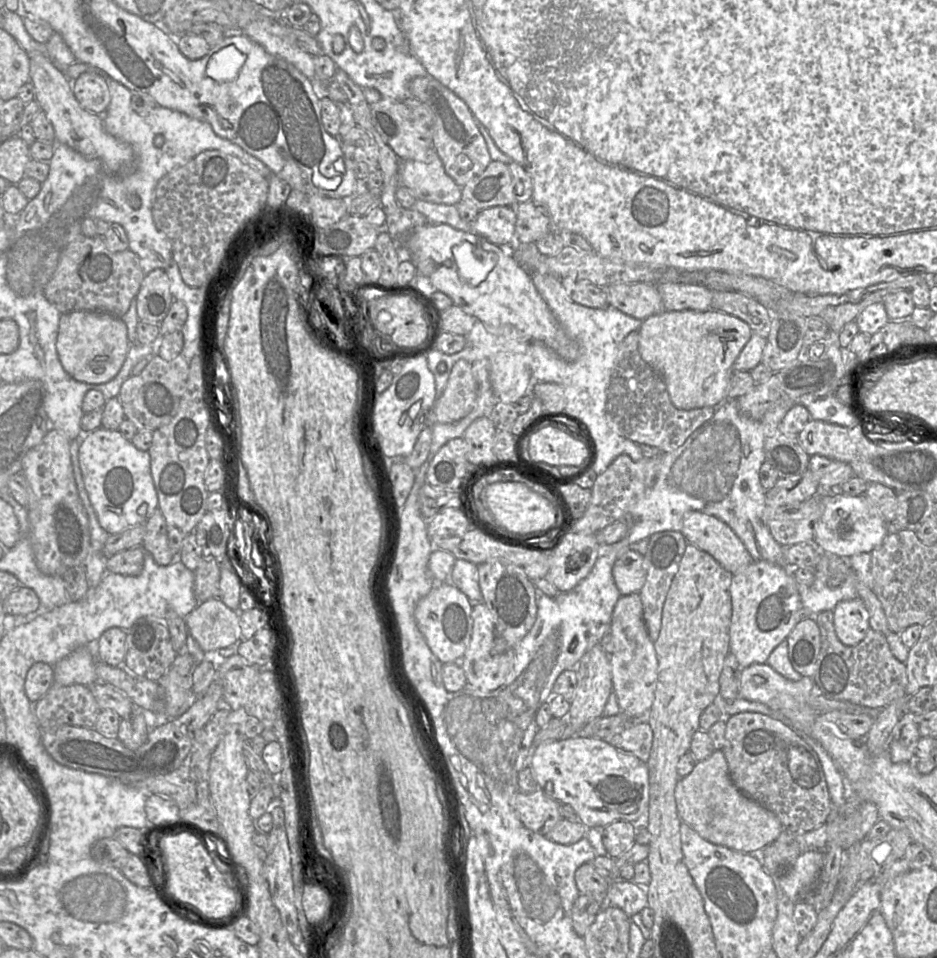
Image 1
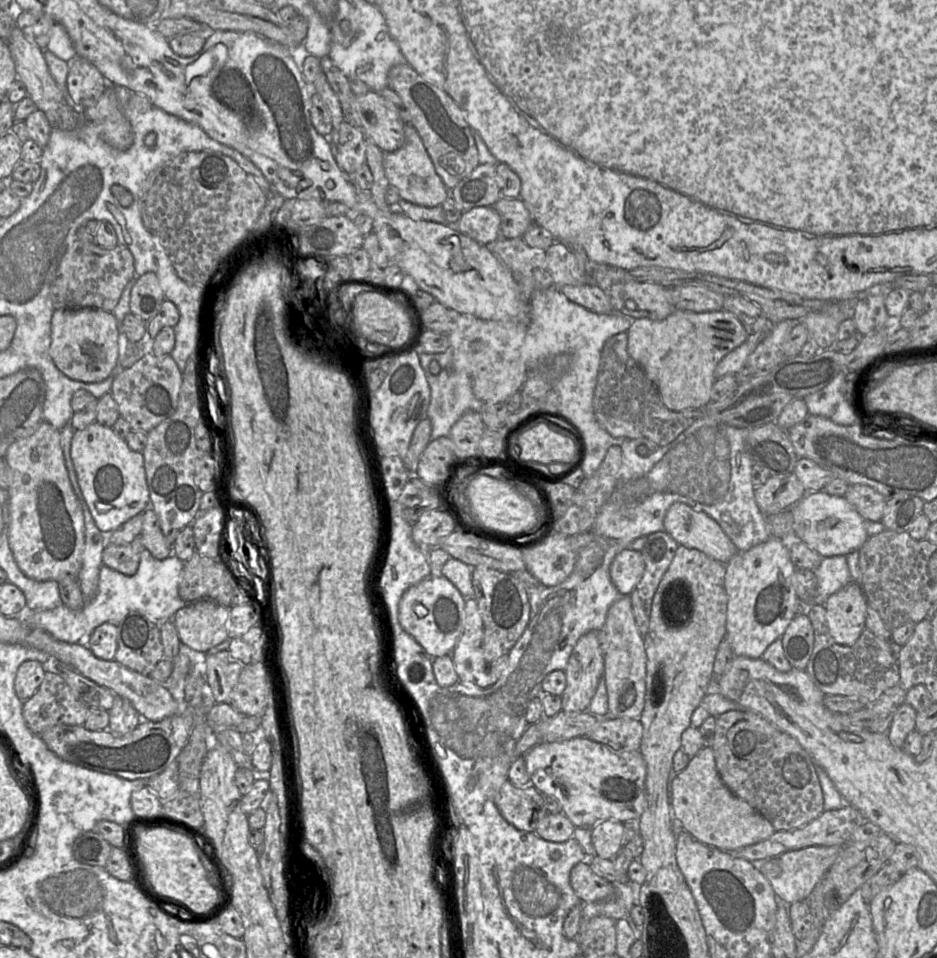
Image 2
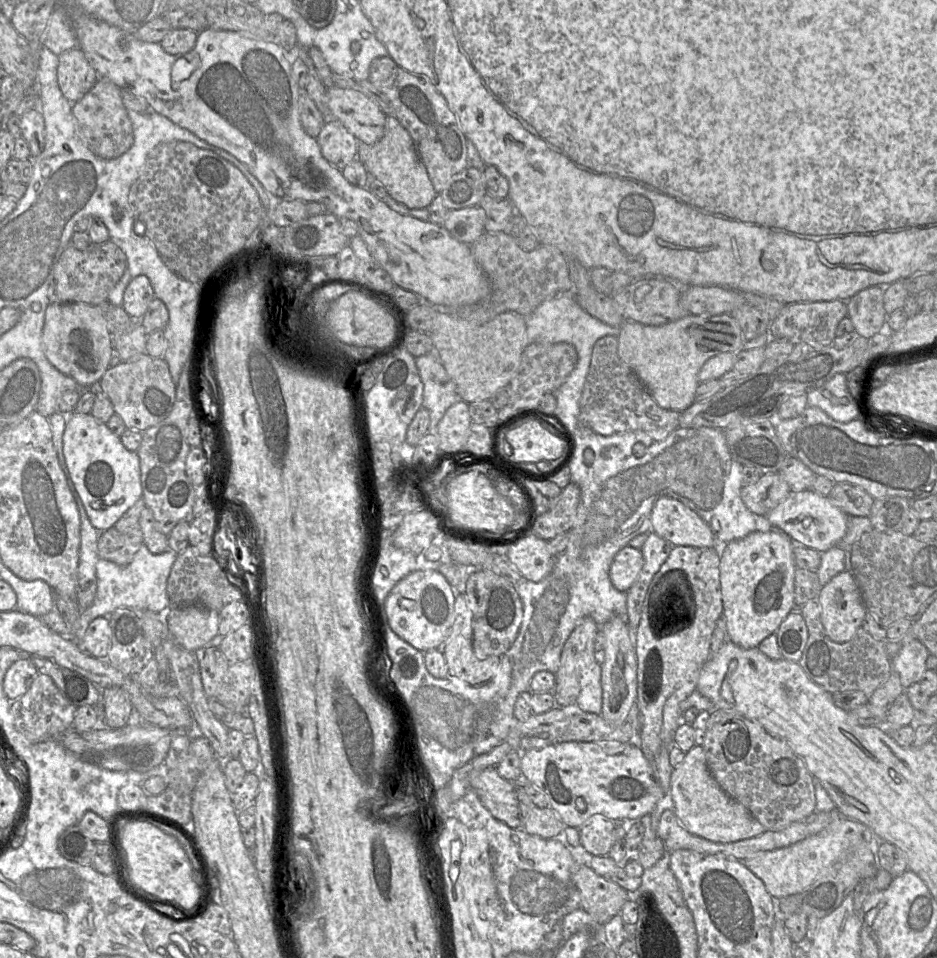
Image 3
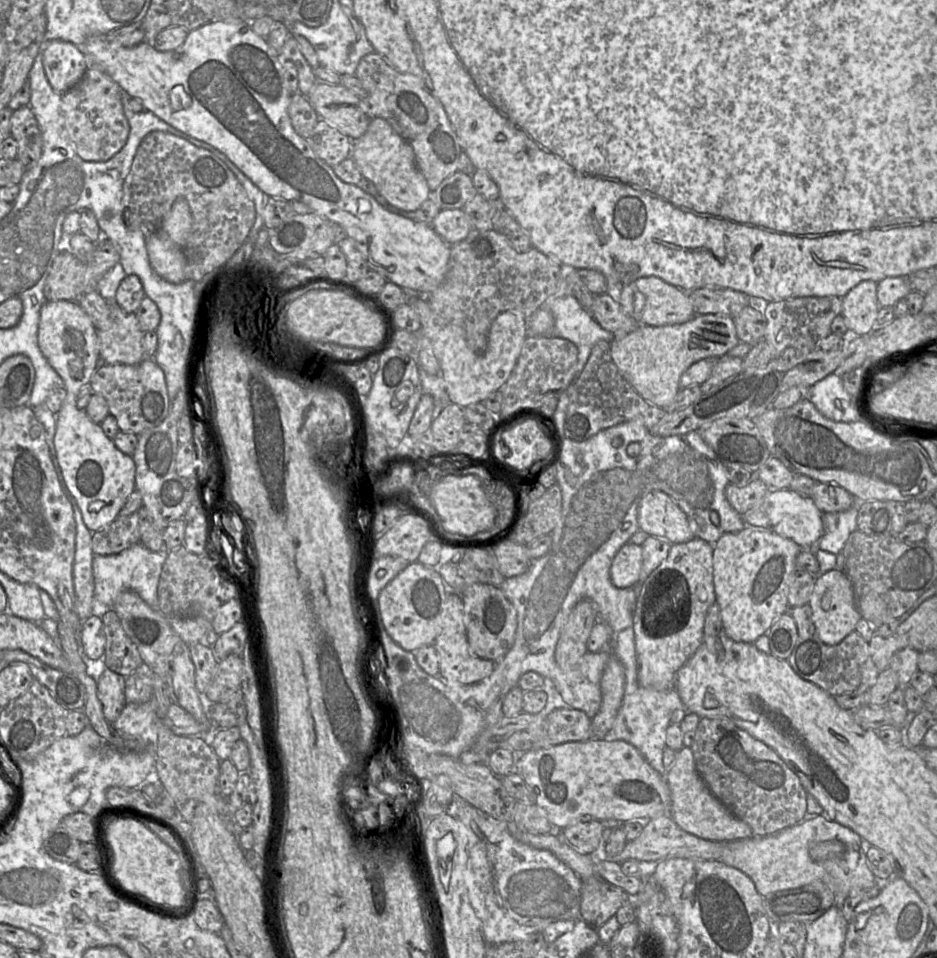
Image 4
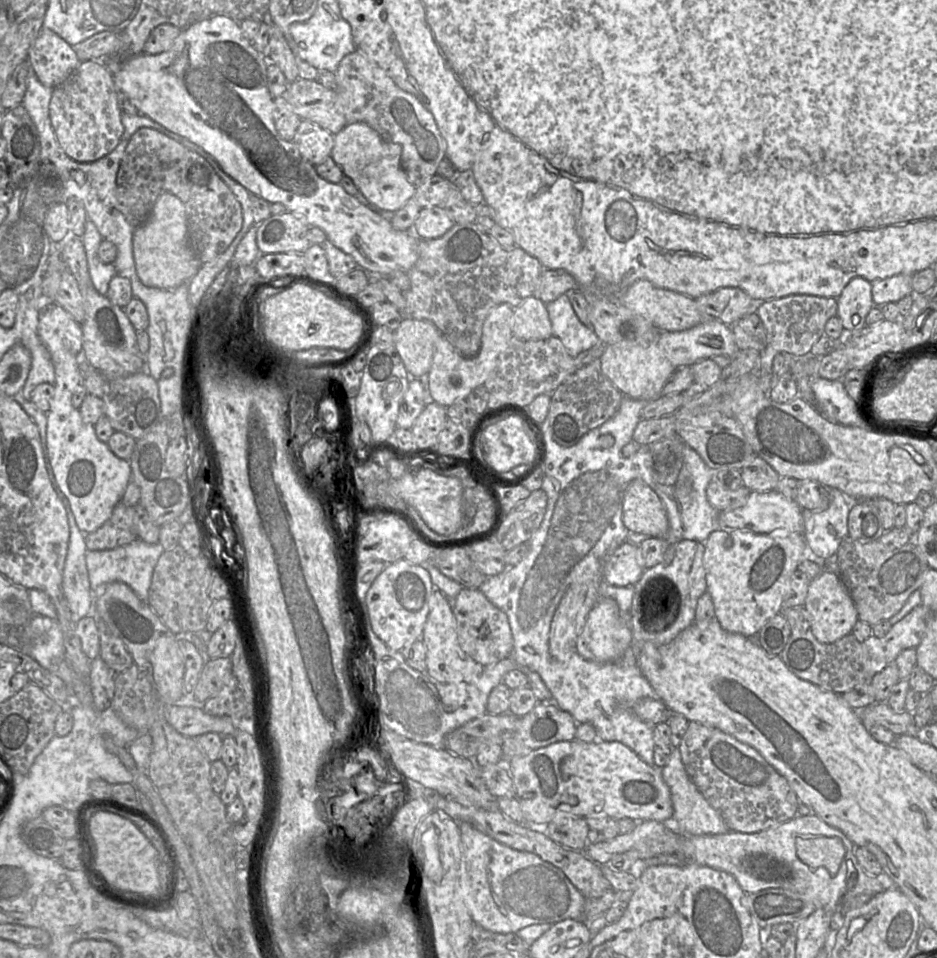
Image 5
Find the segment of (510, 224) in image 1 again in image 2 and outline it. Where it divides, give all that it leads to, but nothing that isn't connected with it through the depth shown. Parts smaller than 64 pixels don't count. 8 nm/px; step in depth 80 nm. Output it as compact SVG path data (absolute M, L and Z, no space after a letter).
M482 206L465 211L456 223L448 225L487 245L501 237L500 224L500 215L494 207Z

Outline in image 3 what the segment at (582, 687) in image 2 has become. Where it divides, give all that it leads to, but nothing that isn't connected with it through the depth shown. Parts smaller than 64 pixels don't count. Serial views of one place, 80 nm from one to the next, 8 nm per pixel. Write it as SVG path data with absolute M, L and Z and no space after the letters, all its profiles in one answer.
M590 618L579 621L565 641L560 666L556 672L556 684L552 691L556 705L574 705L580 693L581 679L591 664L598 660L594 650L594 638L598 625Z

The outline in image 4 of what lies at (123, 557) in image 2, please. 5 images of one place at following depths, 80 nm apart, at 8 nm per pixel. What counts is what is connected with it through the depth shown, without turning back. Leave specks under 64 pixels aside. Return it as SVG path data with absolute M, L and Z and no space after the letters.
M118 515L104 528L92 533L94 555L116 554L141 541L138 515Z

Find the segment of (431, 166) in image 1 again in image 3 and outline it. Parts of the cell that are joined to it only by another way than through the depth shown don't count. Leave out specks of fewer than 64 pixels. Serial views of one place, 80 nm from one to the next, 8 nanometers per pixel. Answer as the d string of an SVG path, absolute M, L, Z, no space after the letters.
M391 115L386 118L382 138L370 145L364 166L384 185L394 200L408 208L427 208L437 195L410 133Z

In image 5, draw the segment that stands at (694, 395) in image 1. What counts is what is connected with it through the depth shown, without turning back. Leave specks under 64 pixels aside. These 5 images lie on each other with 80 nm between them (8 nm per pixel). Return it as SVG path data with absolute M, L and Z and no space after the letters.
M705 319L700 324L683 331L661 331L659 336L642 345L605 345L600 358L601 371L624 395L638 400L652 401L662 396L662 389L672 374L680 367L712 356L734 356L739 351L731 326L715 319Z

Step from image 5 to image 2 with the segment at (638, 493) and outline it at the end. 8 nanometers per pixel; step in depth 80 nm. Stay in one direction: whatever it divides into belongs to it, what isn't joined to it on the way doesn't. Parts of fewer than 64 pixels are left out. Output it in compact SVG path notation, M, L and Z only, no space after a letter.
M675 502L669 507L663 526L679 545L697 549L723 564L738 552L714 519L684 503Z

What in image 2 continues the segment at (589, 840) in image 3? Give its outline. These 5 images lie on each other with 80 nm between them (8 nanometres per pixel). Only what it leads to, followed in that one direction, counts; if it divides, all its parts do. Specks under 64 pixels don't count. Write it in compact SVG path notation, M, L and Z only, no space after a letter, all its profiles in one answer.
M604 820L595 824L591 829L591 839L596 855L609 859L622 849L624 824L616 820Z

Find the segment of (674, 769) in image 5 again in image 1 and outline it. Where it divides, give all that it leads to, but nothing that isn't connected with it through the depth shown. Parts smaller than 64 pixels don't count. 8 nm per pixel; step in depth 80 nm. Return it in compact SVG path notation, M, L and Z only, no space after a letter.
M722 750L697 761L693 770L680 777L674 791L681 821L705 840L742 853L758 853L772 844L784 828L774 813L747 798L732 782Z

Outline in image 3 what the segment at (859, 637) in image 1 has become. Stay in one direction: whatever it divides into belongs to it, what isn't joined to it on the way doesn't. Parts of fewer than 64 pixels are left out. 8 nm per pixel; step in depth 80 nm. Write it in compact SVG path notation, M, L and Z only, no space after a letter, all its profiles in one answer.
M843 571L834 576L821 587L818 601L827 636L836 643L852 639L867 614L852 573Z

